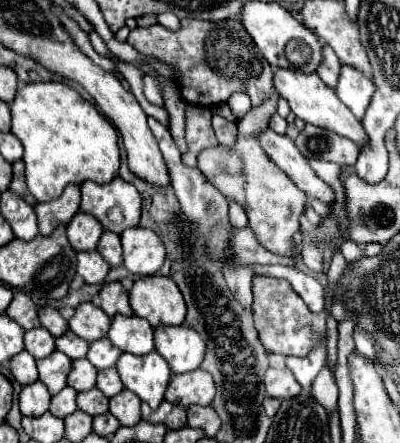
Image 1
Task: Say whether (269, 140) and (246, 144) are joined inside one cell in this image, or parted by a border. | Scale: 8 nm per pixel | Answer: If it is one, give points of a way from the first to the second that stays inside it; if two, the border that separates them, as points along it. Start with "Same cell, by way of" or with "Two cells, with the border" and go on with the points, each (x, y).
Two cells, with the border (268, 128), (258, 130), (257, 133), (257, 141), (260, 143), (262, 150), (309, 199)

